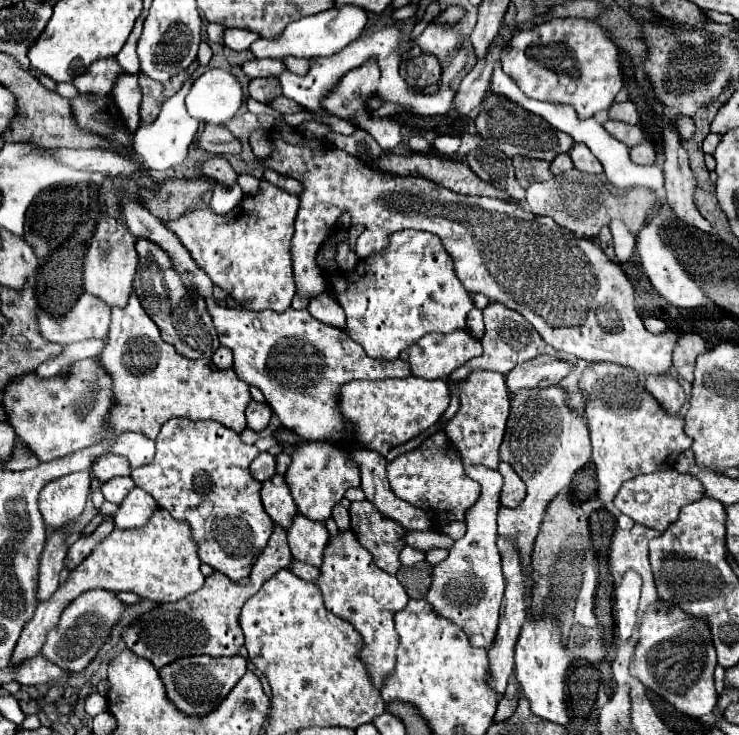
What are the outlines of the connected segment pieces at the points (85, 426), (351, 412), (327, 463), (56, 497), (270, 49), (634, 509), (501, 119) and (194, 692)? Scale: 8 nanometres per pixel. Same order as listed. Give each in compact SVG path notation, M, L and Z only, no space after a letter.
M98 359L74 363L68 377L38 379L36 375L26 375L10 383L4 389L2 399L10 425L40 461L70 455L104 439L104 423L110 403L110 377L100 369Z
M406 377L384 381L354 381L342 387L342 413L346 413L346 419L354 423L360 441L382 455L438 423L448 405L448 381L442 379L426 381L420 377Z
M304 443L292 455L292 465L286 471L284 481L298 511L312 521L326 523L328 519L332 519L332 509L336 503L340 503L346 489L360 485L360 475L358 467L354 467L354 463L342 449L330 447L328 443Z
M78 471L50 481L38 499L42 517L50 527L74 523L90 495L90 471Z
M340 7L330 9L324 13L316 13L310 17L302 17L298 21L292 21L286 25L286 29L272 39L258 39L250 45L250 51L256 59L284 59L284 57L300 57L300 59L312 59L312 57L328 57L338 51L342 51L346 45L350 45L358 35L362 33L366 25L366 13L360 7Z
M676 469L666 471L654 471L648 475L638 475L630 481L626 481L618 495L614 497L614 505L628 517L632 517L636 523L654 527L658 531L666 531L670 525L678 521L680 509L688 503L694 503L704 497L704 487L698 477L694 475L682 475Z
M488 93L482 101L482 109L474 119L478 135L488 143L496 145L500 151L504 151L510 159L514 155L528 155L530 151L538 151L538 159L542 161L552 161L560 153L568 153L572 147L570 135L554 129L550 123L546 123L542 117L532 115L530 111L522 109L510 99L504 99L502 95Z
M194 655L178 659L160 669L160 677L166 685L168 699L186 715L204 715L210 713L214 705L218 705L230 689L242 679L246 673L246 659L242 655L232 657L210 657L210 655Z

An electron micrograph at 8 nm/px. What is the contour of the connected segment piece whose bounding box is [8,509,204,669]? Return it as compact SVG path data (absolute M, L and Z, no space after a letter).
M158 509L150 523L140 529L114 529L76 569L70 571L66 583L62 583L50 599L38 603L38 609L30 623L22 629L20 641L12 653L8 663L10 669L24 665L32 657L42 651L46 643L46 635L58 623L62 611L68 607L74 597L90 589L110 589L110 591L132 591L140 597L152 599L156 603L174 603L184 599L186 595L198 591L204 583L204 575L200 571L200 559L194 551L194 543L190 539L190 529L186 523L178 523L172 515Z

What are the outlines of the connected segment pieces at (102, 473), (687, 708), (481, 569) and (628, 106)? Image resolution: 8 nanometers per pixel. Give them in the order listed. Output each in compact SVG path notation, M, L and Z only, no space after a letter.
M108 453L108 455L104 455L102 459L96 459L96 463L92 465L92 473L94 473L100 481L110 481L112 477L130 475L130 473L132 473L132 465L128 463L126 457Z
M658 599L644 613L638 631L640 639L630 659L630 673L680 713L694 719L710 715L718 693L714 687L716 649L706 619L690 617L682 609Z
M468 467L466 475L480 483L482 497L476 505L466 511L464 523L468 527L466 535L458 539L446 561L434 567L434 579L426 601L438 611L438 615L458 623L470 637L472 647L490 649L496 639L498 619L500 619L500 603L504 595L504 577L500 567L500 553L496 549L496 513L500 507L500 489L502 475L488 467Z
M626 101L626 103L614 103L610 109L608 109L608 117L612 121L622 121L622 123L628 123L628 125L636 125L640 115L636 111L636 105L632 101Z

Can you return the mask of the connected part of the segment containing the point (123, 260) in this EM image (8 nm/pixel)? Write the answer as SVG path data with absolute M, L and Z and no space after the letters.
M104 215L96 227L96 233L90 241L90 247L84 259L84 291L102 299L110 307L124 309L130 299L132 283L138 267L138 255L134 245L136 245L136 239L130 235L128 227L122 221L116 221Z

